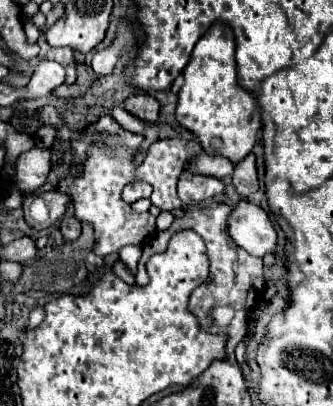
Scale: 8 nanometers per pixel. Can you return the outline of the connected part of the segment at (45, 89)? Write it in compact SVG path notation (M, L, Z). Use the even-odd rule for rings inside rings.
M40 63L38 69L34 69L28 87L22 89L22 97L40 97L50 95L52 89L64 83L64 67L60 63Z

